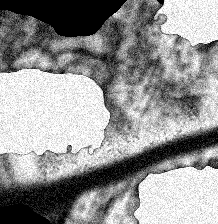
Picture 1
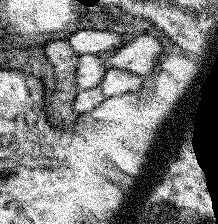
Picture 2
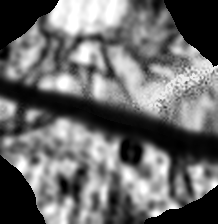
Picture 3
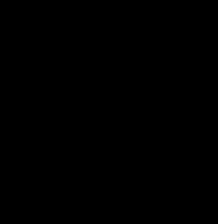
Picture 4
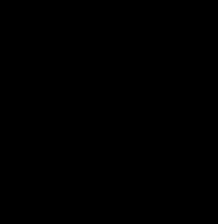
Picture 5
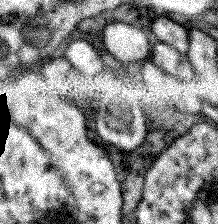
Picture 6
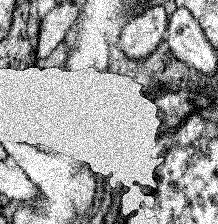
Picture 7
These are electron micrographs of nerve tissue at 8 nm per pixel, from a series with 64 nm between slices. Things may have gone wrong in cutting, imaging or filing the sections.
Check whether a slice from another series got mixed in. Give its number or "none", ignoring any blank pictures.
7

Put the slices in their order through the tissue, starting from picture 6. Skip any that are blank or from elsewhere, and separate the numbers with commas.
6, 1, 3, 2

